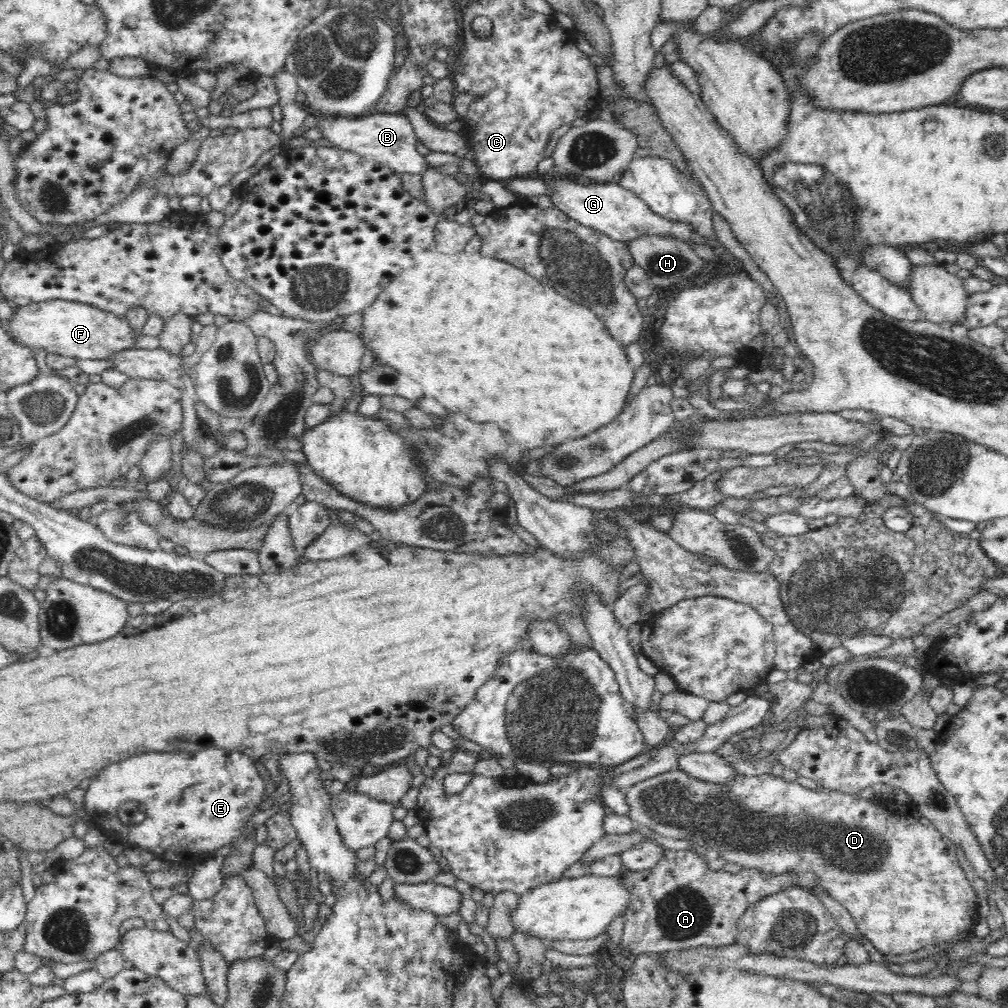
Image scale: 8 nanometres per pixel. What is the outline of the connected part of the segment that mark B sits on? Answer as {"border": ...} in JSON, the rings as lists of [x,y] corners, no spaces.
{"border":[[[375,112],[354,119],[345,116],[325,116],[321,113],[312,115],[319,115],[318,126],[323,138],[341,150],[378,160],[382,165],[392,168],[395,173],[422,175],[427,170],[425,157],[417,150],[419,139],[410,119],[404,115]]]}

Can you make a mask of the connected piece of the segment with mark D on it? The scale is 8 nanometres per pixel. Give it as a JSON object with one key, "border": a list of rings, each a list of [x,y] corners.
{"border":[[[680,769],[665,772],[634,784],[624,792],[624,795],[630,808],[628,816],[640,828],[646,825],[668,838],[675,838],[676,840],[686,838],[692,842],[694,849],[700,851],[715,849],[720,858],[724,858],[726,862],[732,862],[732,864],[740,864],[742,868],[757,868],[764,874],[791,872],[797,878],[795,882],[798,883],[799,888],[811,891],[812,889],[820,889],[820,891],[828,893],[832,899],[841,902],[846,907],[861,934],[868,938],[874,947],[884,955],[918,952],[918,950],[934,946],[934,944],[952,942],[962,932],[966,932],[966,928],[974,925],[979,918],[978,908],[976,908],[977,896],[956,857],[955,842],[946,838],[932,821],[924,817],[914,802],[898,804],[896,800],[864,799],[858,793],[848,794],[828,790],[824,787],[816,791],[800,785],[797,781],[787,782],[783,777],[770,774],[760,776],[736,775],[732,780],[725,783],[708,783],[708,781],[698,780]]]}

